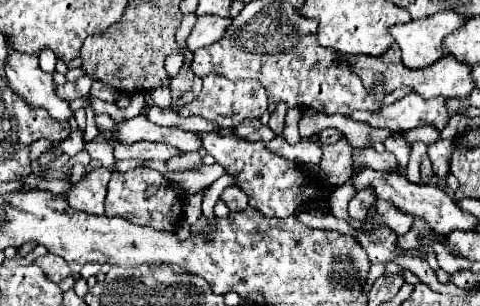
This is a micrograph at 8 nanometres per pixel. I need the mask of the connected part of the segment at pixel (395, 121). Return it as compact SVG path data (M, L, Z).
M411 92L395 104L383 106L379 112L353 112L351 118L373 128L385 128L393 132L407 132L419 126L433 126L441 132L449 122L449 112L443 96L435 100L423 100L419 94Z

